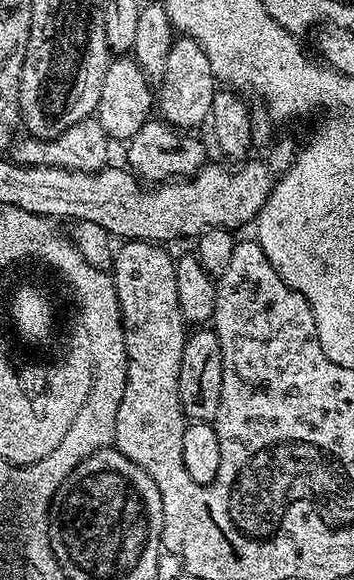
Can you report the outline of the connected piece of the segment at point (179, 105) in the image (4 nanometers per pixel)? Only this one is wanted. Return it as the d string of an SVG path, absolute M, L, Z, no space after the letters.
M180 36L169 51L165 75L157 82L157 113L168 125L180 131L206 126L211 116L217 82L203 48L192 37Z

